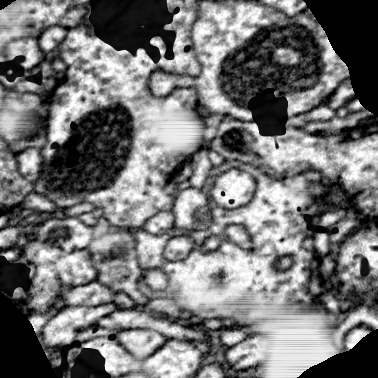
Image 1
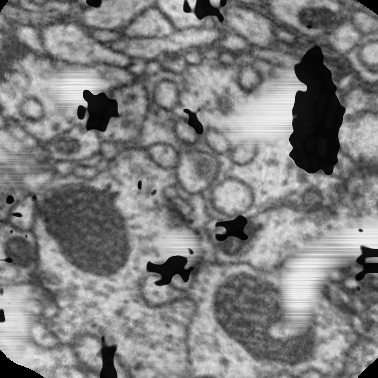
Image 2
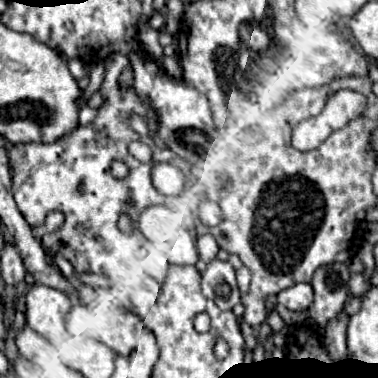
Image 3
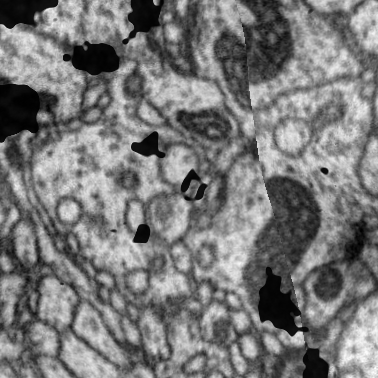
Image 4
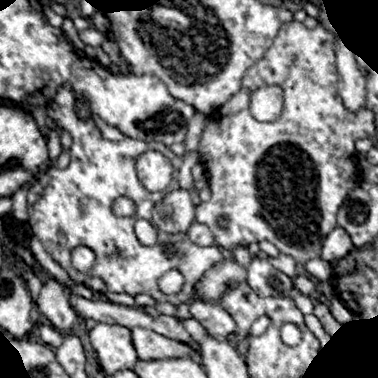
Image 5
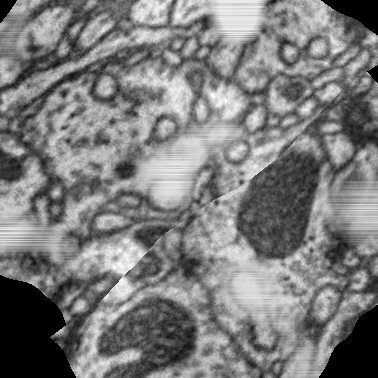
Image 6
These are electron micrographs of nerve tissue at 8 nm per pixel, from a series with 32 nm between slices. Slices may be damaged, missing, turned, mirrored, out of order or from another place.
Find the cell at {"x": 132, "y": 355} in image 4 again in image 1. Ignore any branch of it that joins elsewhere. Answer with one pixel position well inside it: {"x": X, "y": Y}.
{"x": 141, "y": 343}

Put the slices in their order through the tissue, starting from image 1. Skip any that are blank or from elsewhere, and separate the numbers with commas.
1, 2, 5, 4, 6, 3

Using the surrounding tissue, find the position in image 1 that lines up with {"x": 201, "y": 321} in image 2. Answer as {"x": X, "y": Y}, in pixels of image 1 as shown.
{"x": 205, "y": 55}

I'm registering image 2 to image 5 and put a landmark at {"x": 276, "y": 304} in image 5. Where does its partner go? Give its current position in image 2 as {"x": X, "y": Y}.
{"x": 59, "y": 129}

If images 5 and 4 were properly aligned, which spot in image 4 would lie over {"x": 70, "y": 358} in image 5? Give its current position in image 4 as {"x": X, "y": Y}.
{"x": 11, "y": 287}

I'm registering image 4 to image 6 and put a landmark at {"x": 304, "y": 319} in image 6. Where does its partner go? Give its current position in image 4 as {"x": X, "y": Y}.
{"x": 358, "y": 152}

